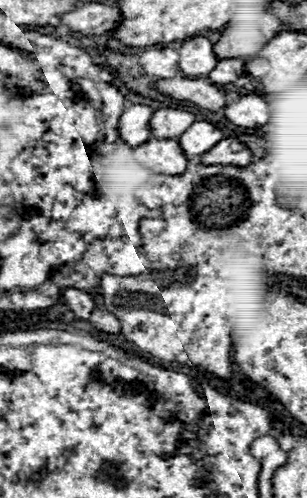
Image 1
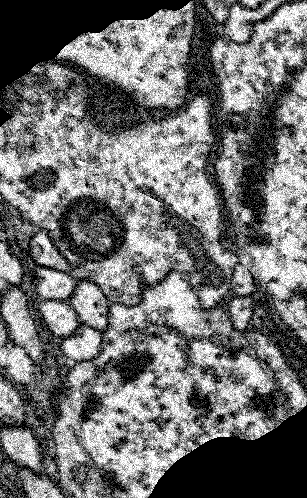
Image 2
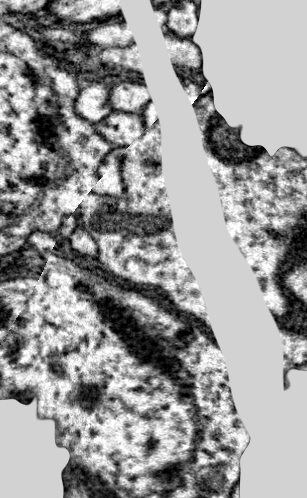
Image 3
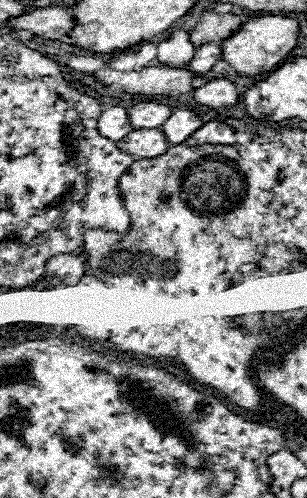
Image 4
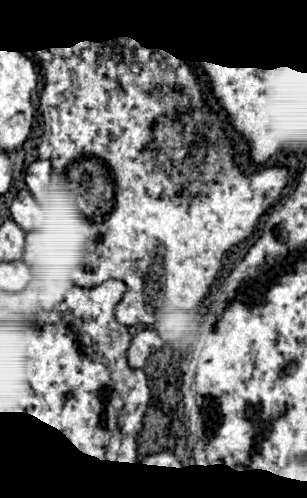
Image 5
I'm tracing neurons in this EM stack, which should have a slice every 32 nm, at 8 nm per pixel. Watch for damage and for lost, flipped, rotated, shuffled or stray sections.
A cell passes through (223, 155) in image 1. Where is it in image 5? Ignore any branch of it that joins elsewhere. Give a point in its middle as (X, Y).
(37, 177)

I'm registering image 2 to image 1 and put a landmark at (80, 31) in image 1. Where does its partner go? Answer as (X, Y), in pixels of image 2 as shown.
(35, 442)

